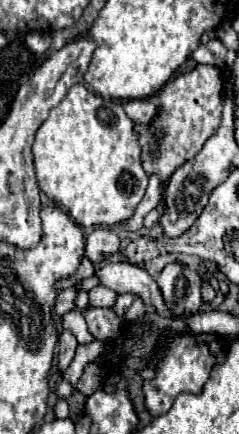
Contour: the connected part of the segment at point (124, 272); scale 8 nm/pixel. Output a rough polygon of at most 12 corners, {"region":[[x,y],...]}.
{"region":[[104,264],[94,270],[102,286],[142,296],[160,316],[174,318],[158,284],[142,266]]}

